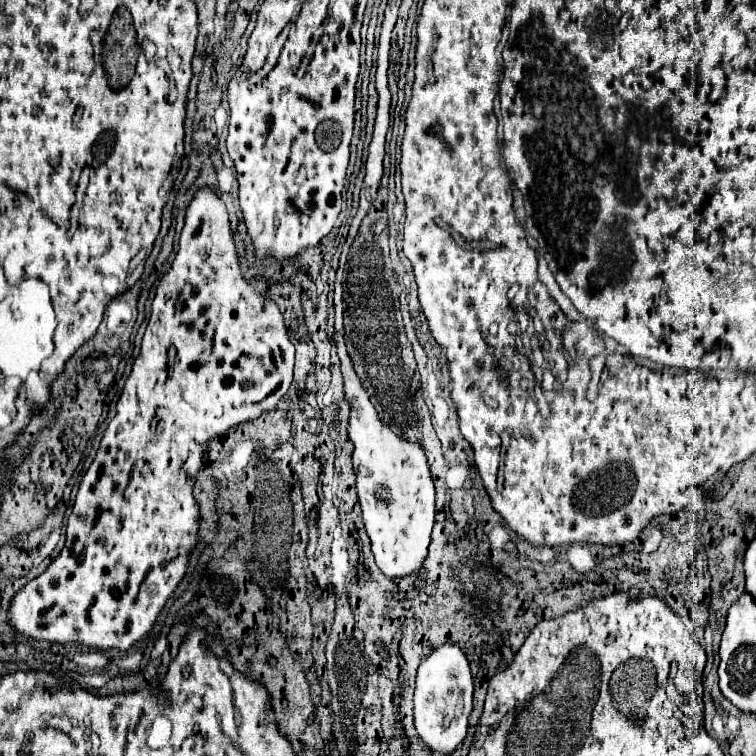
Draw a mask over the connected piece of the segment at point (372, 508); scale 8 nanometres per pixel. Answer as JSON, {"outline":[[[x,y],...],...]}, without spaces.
{"outline":[[[338,320],[334,334],[336,352],[342,362],[344,374],[344,392],[350,402],[350,426],[348,436],[354,444],[354,470],[356,470],[356,488],[362,506],[362,516],[366,524],[366,532],[372,540],[372,552],[376,556],[378,568],[388,576],[410,576],[420,574],[424,568],[424,560],[428,556],[430,532],[434,526],[434,482],[428,470],[428,462],[424,450],[416,442],[408,442],[394,434],[378,416],[378,410],[370,402],[362,380],[352,368],[352,360],[348,358],[344,344],[344,330]]]}

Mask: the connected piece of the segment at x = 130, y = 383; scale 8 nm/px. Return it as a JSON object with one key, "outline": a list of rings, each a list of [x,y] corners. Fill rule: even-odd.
{"outline":[[[210,186],[200,188],[190,204],[186,206],[186,216],[184,216],[184,228],[178,240],[178,254],[172,260],[170,270],[162,276],[154,302],[152,302],[152,316],[148,322],[148,328],[142,338],[142,350],[140,356],[134,362],[132,374],[128,376],[124,390],[118,400],[118,414],[106,428],[98,454],[84,474],[72,514],[68,518],[68,534],[66,534],[66,544],[58,558],[32,582],[28,582],[14,598],[8,618],[12,628],[16,628],[24,636],[32,636],[38,640],[50,640],[50,642],[62,642],[62,644],[72,644],[72,646],[86,646],[86,648],[98,648],[98,650],[128,650],[134,642],[142,640],[148,636],[152,630],[160,610],[164,608],[166,600],[172,596],[176,586],[186,574],[188,566],[188,552],[192,546],[198,542],[198,506],[192,496],[192,480],[198,474],[198,470],[206,462],[206,448],[208,440],[214,436],[224,438],[230,426],[236,426],[244,420],[254,420],[262,416],[268,410],[274,410],[278,400],[288,392],[290,382],[292,382],[292,368],[294,368],[294,344],[288,338],[288,326],[284,322],[284,316],[276,302],[272,298],[266,298],[264,292],[260,292],[252,282],[248,282],[242,272],[240,272],[240,256],[238,248],[232,238],[232,228],[230,228],[230,214],[218,192]]]}

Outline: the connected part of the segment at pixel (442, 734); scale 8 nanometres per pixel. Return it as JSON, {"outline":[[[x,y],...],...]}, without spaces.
{"outline":[[[442,644],[418,668],[414,694],[414,720],[420,738],[438,754],[450,754],[468,732],[468,716],[472,712],[474,680],[468,658],[458,644]]]}

